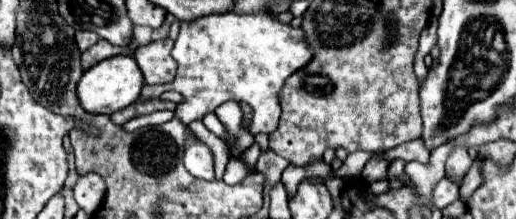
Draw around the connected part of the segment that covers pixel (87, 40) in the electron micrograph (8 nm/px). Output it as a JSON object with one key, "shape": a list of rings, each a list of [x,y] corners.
{"shape":[[[77,31],[75,41],[77,41],[77,47],[81,51],[87,51],[91,45],[95,45],[99,41],[99,35],[93,33],[93,31]]]}

